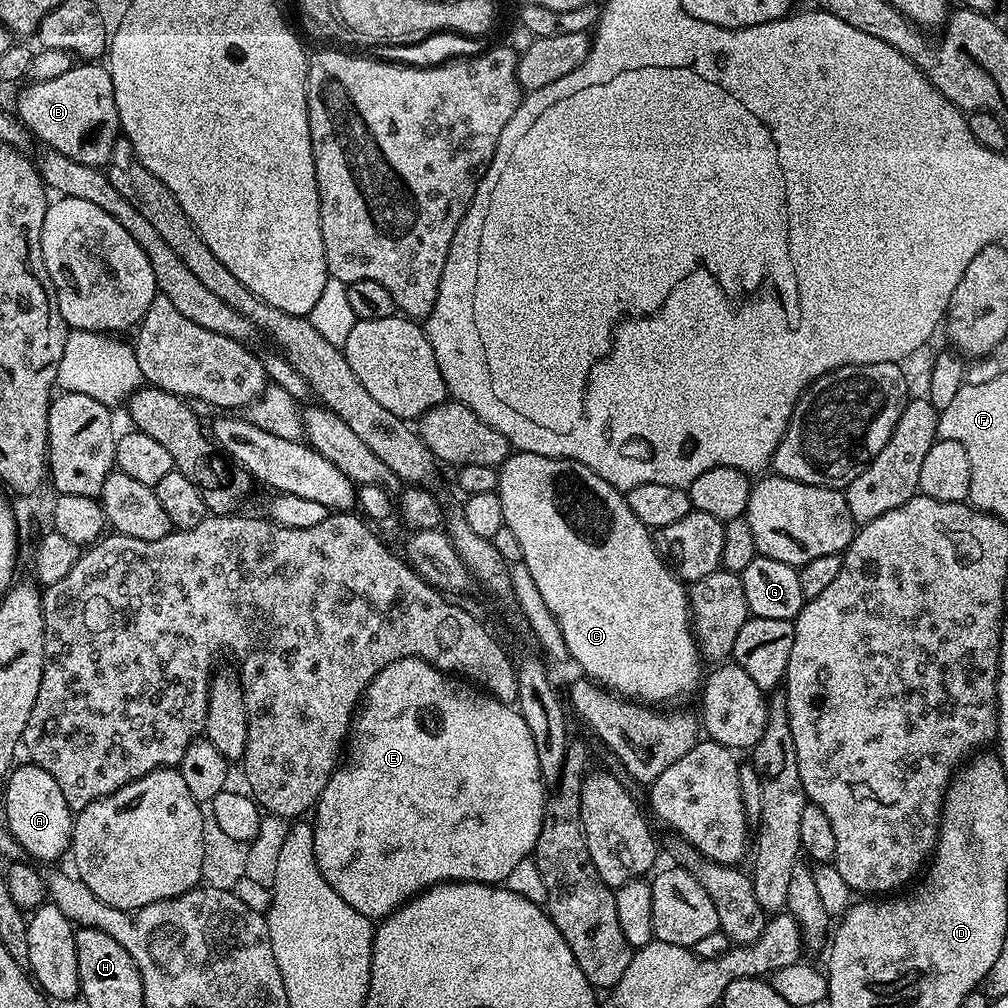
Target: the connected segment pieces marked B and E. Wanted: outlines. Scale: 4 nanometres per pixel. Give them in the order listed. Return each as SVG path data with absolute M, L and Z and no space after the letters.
M76 62L58 78L37 80L29 85L21 90L14 111L33 137L39 143L41 140L44 148L58 150L58 154L66 154L66 158L74 158L74 162L82 162L82 166L104 168L112 158L114 142L122 136L118 102L114 102L114 82L107 67L100 62Z
M416 656L395 660L372 679L364 692L354 713L350 735L346 741L346 755L326 782L320 799L316 801L316 820L312 824L316 865L322 878L326 878L326 882L339 894L342 902L350 902L350 906L354 906L358 914L369 918L389 916L400 905L408 903L413 896L427 892L433 884L469 880L479 884L499 885L507 881L510 870L514 870L518 862L529 859L535 853L538 834L544 821L544 787L546 781L540 774L534 738L530 738L530 726L526 726L513 705L503 704L501 700L477 690L471 683L427 664Z

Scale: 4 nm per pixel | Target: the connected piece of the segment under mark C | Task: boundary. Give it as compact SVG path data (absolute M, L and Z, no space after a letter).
M513 451L504 459L499 469L500 477L496 493L502 502L502 518L504 527L514 530L518 538L518 546L522 546L522 563L530 570L530 578L534 578L534 586L538 586L538 594L542 594L542 602L554 614L558 622L558 630L562 630L562 638L566 638L566 650L571 663L581 668L587 679L595 680L597 684L605 686L609 691L621 698L633 702L659 704L662 700L676 700L679 696L688 696L699 689L702 684L700 664L702 657L696 646L696 639L692 630L691 613L688 607L688 588L685 581L675 575L666 563L653 533L645 528L638 518L634 518L634 510L630 510L625 493L619 488L610 486L606 478L598 478L594 470L582 466L576 460L556 460L552 456L530 454L529 452Z

